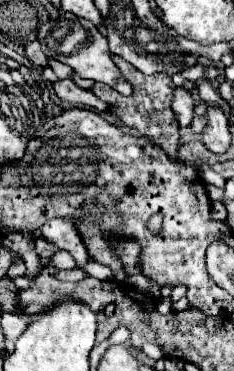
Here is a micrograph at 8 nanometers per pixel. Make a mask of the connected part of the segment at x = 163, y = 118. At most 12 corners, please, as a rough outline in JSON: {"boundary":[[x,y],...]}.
{"boundary":[[112,54],[132,94],[108,84],[90,90],[108,112],[172,160],[180,126],[170,108],[168,74],[142,74]]}

